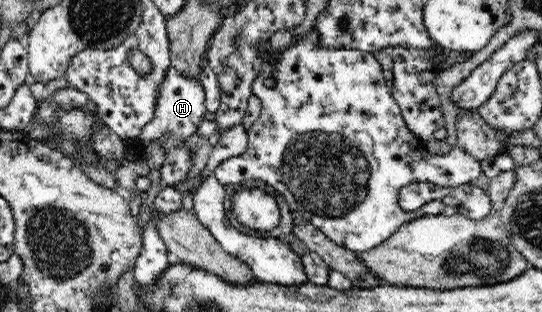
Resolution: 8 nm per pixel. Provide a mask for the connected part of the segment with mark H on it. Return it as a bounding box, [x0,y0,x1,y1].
[135,66,206,153]

